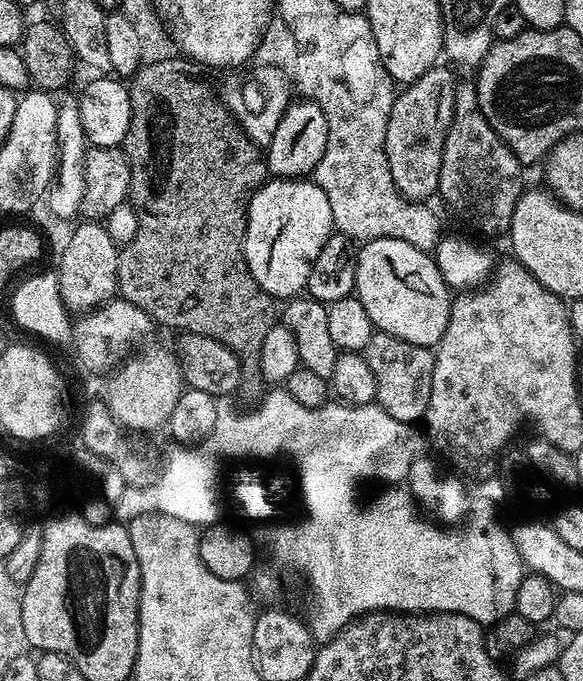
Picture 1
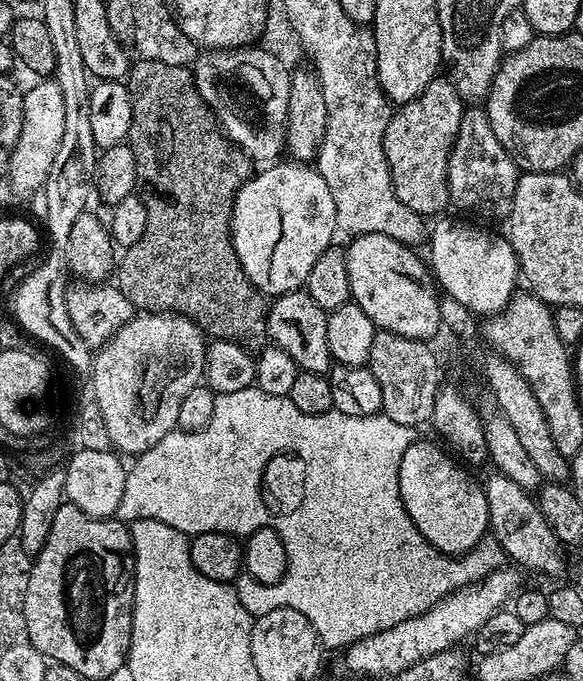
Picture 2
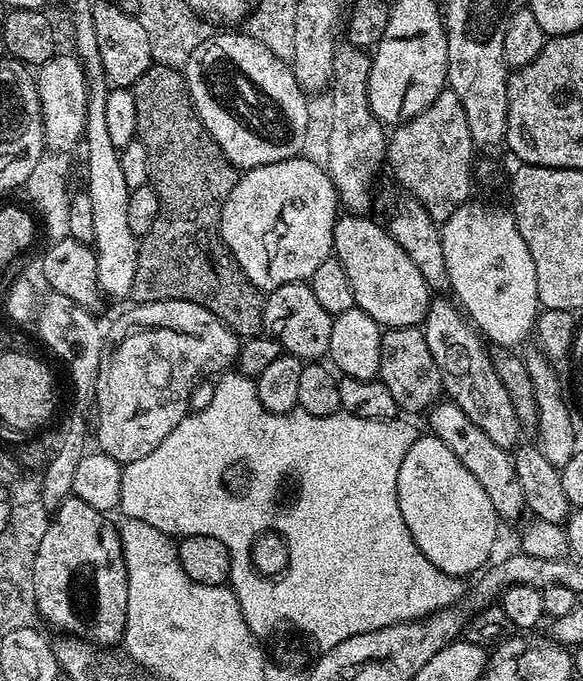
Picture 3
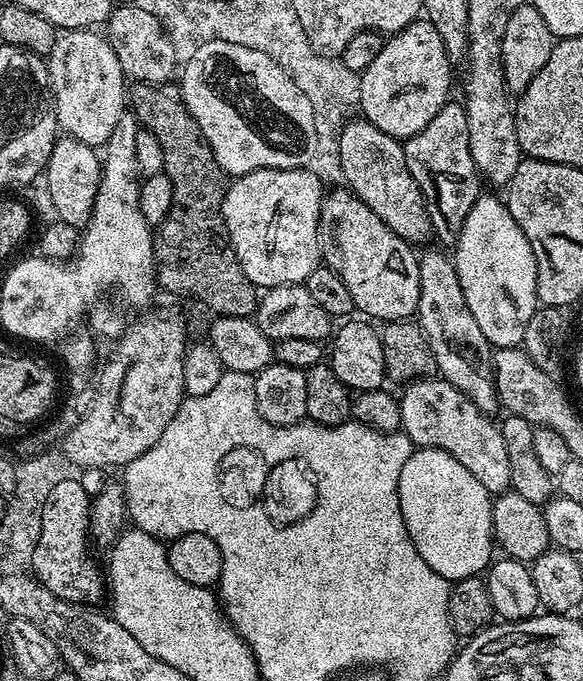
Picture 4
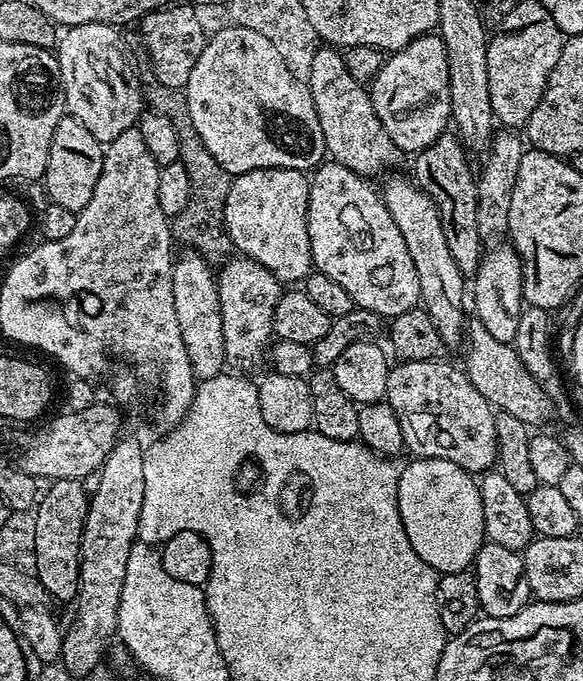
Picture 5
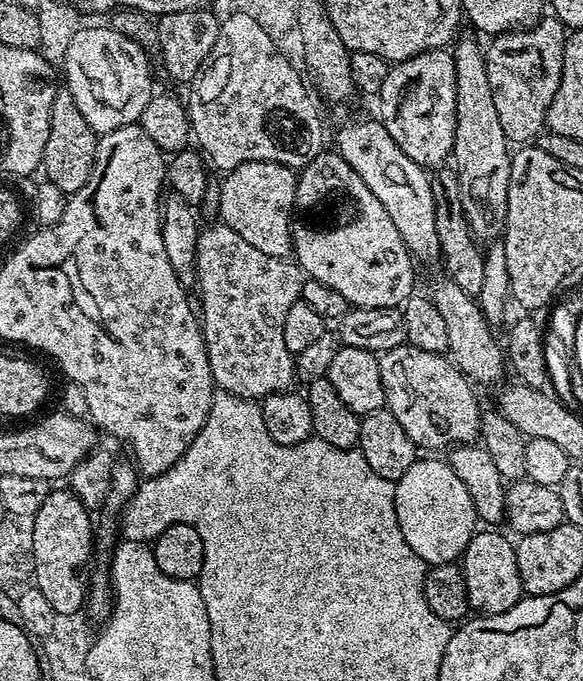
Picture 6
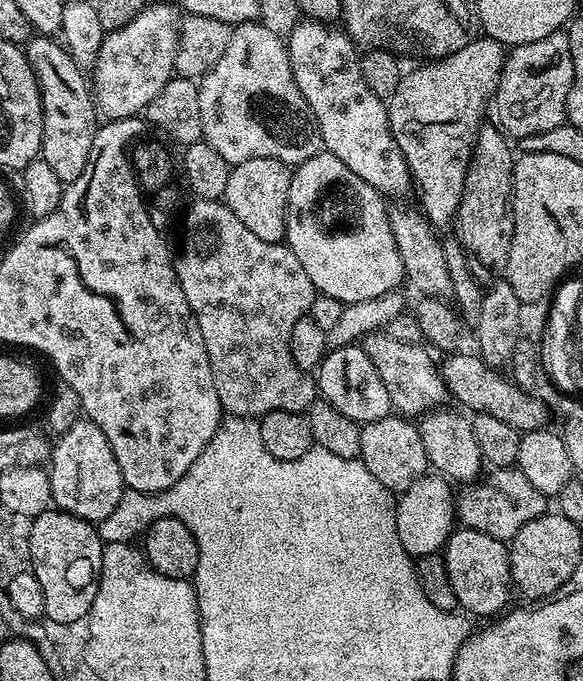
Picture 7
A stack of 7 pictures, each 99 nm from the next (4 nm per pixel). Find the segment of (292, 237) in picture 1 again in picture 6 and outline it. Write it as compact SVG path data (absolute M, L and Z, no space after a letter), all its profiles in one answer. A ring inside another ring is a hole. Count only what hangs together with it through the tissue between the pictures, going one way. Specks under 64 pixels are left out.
M246 162L242 166L231 169L224 181L218 184L220 189L219 219L234 234L246 238L250 246L262 250L262 254L287 257L292 252L292 217L296 206L297 173L278 162Z

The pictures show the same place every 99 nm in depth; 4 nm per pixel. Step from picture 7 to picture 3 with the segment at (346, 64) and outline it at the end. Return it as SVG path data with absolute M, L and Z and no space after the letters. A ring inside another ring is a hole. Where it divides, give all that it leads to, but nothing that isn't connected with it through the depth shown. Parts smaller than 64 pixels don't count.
M433 299L429 303L428 313L424 316L422 325L426 346L430 346L434 362L438 362L442 390L451 403L458 405L484 434L493 439L496 446L511 451L519 443L518 434L522 432L517 411L514 410L509 392L494 370L489 345L470 323L468 316L451 299L449 300Z

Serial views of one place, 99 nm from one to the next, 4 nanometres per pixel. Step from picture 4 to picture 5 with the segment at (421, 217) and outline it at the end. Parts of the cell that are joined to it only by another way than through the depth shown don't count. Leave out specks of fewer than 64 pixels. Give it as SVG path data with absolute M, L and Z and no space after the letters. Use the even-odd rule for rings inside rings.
M317 47L306 75L308 89L314 98L314 110L322 126L327 155L335 163L346 166L365 178L399 169L396 167L400 164L402 153L398 146L394 146L394 138L386 134L386 126L382 126L372 105L369 89L350 78L343 55L332 48L335 47Z

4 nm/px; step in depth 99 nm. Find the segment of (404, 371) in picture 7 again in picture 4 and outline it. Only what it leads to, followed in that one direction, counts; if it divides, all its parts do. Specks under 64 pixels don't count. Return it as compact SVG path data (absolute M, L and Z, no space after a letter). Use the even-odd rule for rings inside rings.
M421 378L407 385L404 393L399 393L400 422L402 430L419 448L441 448L466 466L475 478L492 494L503 494L512 486L510 478L510 454L506 454L506 438L502 438L500 425L491 415L484 413L462 392L441 378Z

